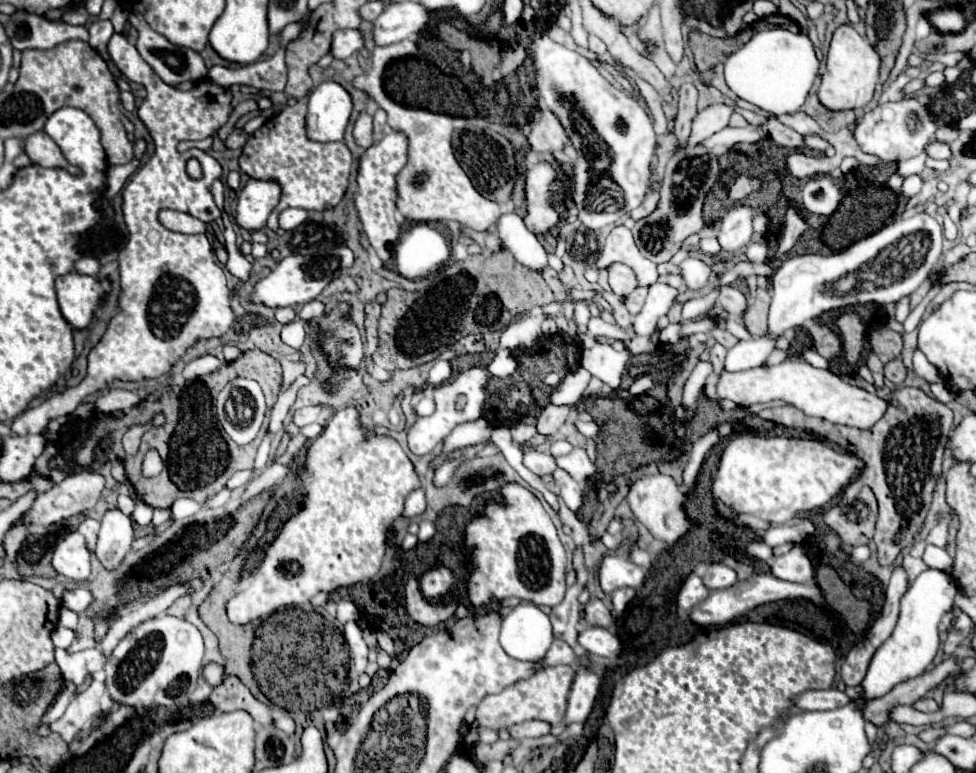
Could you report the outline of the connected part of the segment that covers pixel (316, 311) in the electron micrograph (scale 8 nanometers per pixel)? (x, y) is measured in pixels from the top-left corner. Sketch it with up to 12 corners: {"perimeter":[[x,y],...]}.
{"perimeter":[[310,301],[300,309],[298,317],[304,321],[324,317],[326,305]]}

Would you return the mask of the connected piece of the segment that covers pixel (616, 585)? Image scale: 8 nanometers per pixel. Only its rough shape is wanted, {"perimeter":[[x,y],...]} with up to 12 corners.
{"perimeter":[[606,555],[598,571],[606,593],[644,583],[642,567]]}

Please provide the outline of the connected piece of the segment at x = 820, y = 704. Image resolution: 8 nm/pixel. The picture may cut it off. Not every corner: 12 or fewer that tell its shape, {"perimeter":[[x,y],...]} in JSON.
{"perimeter":[[832,687],[806,691],[796,707],[806,711],[832,711],[852,699]]}

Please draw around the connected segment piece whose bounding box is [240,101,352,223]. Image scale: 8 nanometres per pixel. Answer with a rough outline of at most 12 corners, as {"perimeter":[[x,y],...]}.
{"perimeter":[[306,105],[284,107],[240,155],[288,207],[324,211],[348,189],[344,141],[312,141]]}

